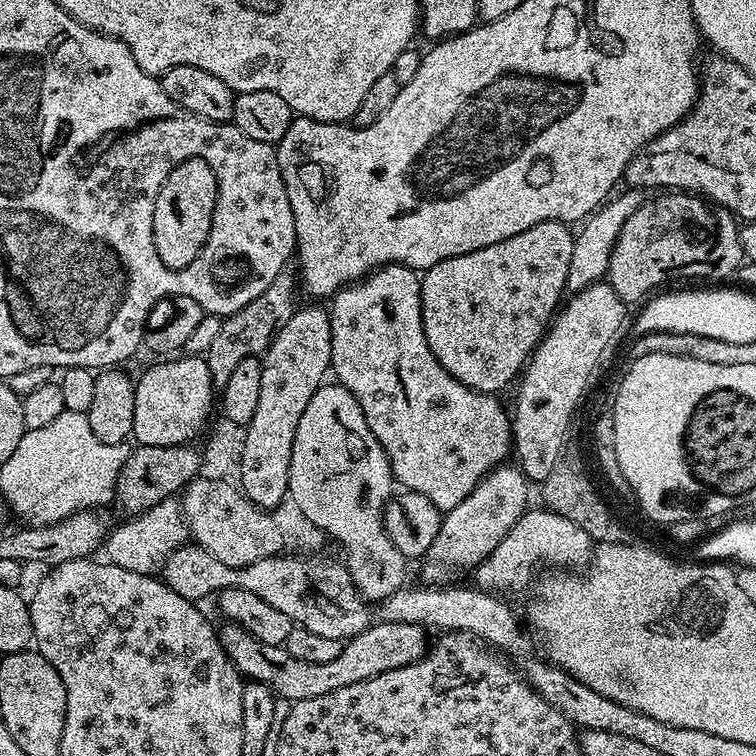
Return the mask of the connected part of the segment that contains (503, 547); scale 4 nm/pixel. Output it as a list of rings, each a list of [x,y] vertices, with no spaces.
[[[529,510],[521,520],[512,527],[510,534],[498,542],[498,546],[482,563],[474,569],[475,587],[493,594],[506,594],[515,588],[524,588],[532,580],[539,564],[560,564],[556,566],[572,566],[568,564],[589,563],[594,551],[594,542],[570,518],[562,518],[556,512],[547,510]]]

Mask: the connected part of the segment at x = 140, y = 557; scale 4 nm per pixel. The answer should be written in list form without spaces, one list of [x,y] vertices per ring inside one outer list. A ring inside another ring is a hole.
[[[169,498],[135,518],[125,519],[121,528],[113,527],[106,537],[107,559],[135,572],[155,573],[175,548],[183,548],[189,539],[184,514],[175,499]],[[156,568],[156,569],[155,569]]]

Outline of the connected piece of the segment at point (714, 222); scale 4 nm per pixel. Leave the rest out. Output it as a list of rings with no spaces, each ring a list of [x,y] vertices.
[[[679,190],[653,196],[656,197],[645,199],[638,210],[626,218],[608,255],[607,283],[628,306],[639,305],[671,276],[693,276],[696,280],[704,280],[700,282],[727,281],[724,279],[731,272],[733,275],[745,259],[740,245],[741,225],[728,209]]]

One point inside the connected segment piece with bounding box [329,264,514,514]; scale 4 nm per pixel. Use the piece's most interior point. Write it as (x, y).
(441, 437)

